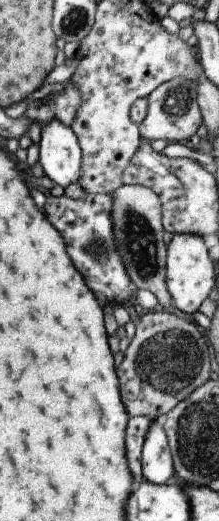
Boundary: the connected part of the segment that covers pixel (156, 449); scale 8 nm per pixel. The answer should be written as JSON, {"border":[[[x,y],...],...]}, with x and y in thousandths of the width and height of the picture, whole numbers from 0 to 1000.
{"border":[[[744,802],[685,814],[648,856],[648,908],[662,921],[749,931],[799,917],[785,868],[767,850]]]}

